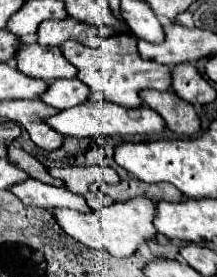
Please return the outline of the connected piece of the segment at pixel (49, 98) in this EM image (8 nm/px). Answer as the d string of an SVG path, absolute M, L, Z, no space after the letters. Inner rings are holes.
M76 78L72 80L54 80L48 84L46 92L40 96L42 102L54 106L56 110L66 110L90 100L90 90Z

